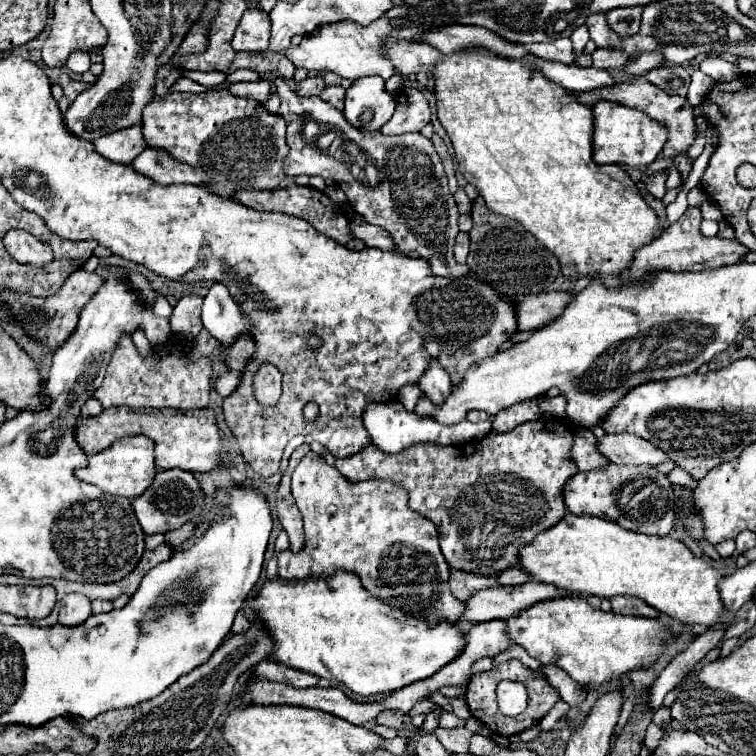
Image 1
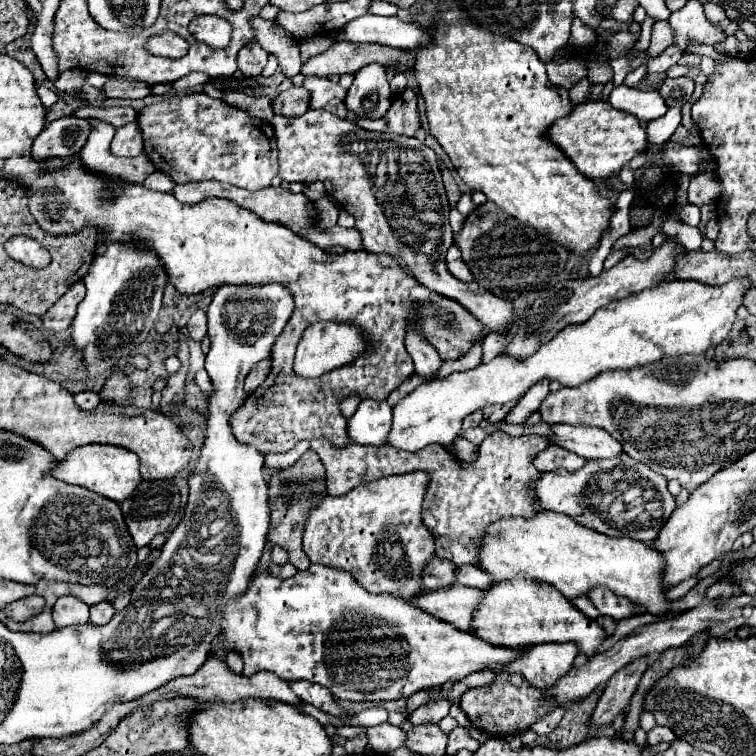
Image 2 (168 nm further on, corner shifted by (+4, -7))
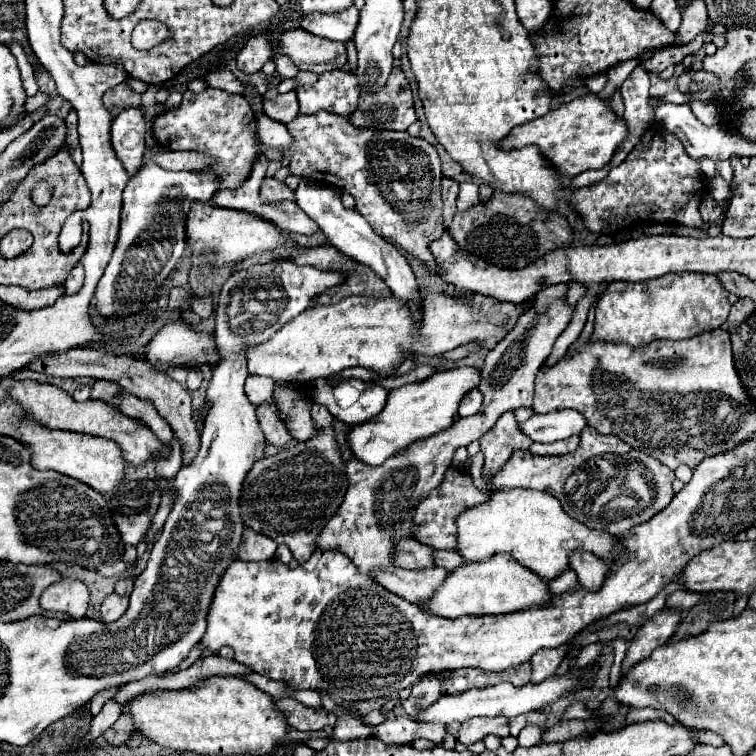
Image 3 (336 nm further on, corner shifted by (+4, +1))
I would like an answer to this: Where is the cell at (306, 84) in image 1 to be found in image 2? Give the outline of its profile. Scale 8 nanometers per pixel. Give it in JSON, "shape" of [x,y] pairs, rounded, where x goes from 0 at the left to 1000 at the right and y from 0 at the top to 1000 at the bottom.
{"shape":[[[385,116],[380,122],[372,122],[364,132],[361,132],[361,146],[364,151],[374,151],[374,153],[398,153],[406,148],[411,135],[411,124],[403,116]]]}

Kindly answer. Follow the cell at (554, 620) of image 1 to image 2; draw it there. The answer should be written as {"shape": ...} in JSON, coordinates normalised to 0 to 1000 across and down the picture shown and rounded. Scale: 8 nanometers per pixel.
{"shape":[[[700,762],[655,770],[649,780],[642,780],[642,791],[634,799],[626,820],[626,831],[636,847],[673,860],[702,857],[716,849],[755,849],[763,854],[766,865],[782,870],[806,841],[787,820],[771,815],[771,810],[766,810],[737,778],[702,767]]]}

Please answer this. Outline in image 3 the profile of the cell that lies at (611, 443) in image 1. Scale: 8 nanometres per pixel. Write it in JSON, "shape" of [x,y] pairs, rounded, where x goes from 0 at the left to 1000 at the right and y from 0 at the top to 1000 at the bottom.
{"shape":[[[745,542],[726,548],[705,548],[700,556],[687,558],[687,569],[705,585],[737,585],[750,577],[771,571],[776,558],[766,545]]]}

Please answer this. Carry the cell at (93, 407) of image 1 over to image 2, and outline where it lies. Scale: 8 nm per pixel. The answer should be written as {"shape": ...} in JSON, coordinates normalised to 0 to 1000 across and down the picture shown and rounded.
{"shape":[[[107,516],[107,519],[99,521],[99,532],[110,542],[123,542],[131,534],[131,524],[126,519],[120,519],[120,516]]]}

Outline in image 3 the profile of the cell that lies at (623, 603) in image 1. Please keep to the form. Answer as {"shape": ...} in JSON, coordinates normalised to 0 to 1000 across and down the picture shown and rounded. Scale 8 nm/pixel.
{"shape":[[[761,728],[753,733],[753,746],[763,757],[763,765],[774,780],[792,780],[800,762],[803,762],[803,746],[776,728]]]}

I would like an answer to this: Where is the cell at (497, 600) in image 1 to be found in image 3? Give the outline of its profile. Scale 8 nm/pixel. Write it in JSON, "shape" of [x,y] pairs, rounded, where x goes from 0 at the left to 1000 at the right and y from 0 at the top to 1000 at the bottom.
{"shape":[[[573,749],[573,751],[560,751],[560,754],[536,754],[536,751],[509,751],[493,759],[496,767],[517,780],[520,786],[538,791],[541,796],[560,796],[581,778],[581,770],[586,770],[586,762],[591,762],[589,751]]]}

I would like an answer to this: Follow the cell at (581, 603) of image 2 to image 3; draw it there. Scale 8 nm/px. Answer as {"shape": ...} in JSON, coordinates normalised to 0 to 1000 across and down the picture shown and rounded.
{"shape":[[[750,751],[737,765],[724,767],[724,778],[726,778],[726,783],[734,783],[734,788],[745,786],[745,783],[753,783],[755,778],[761,778],[761,772],[763,772],[763,762],[761,762],[758,751]]]}

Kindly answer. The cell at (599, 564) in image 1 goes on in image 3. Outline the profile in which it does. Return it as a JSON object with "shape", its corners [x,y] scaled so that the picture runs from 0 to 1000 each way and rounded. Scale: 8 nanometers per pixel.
{"shape":[[[652,648],[647,661],[631,667],[626,672],[612,675],[604,685],[604,730],[615,743],[642,741],[644,735],[671,730],[689,749],[700,751],[718,767],[729,767],[739,762],[753,749],[753,730],[771,725],[784,730],[787,735],[811,741],[824,730],[821,720],[803,709],[803,704],[787,704],[782,698],[771,698],[763,688],[755,688],[745,675],[739,661],[731,656],[721,656],[713,648]]]}

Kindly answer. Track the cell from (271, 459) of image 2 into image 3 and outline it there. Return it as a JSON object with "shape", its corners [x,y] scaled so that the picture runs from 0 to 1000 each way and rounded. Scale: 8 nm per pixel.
{"shape":[[[361,529],[348,532],[345,537],[340,537],[340,553],[345,561],[345,569],[353,579],[353,585],[358,585],[361,590],[380,590],[385,582],[385,574],[380,571],[380,566],[372,561],[366,540],[361,534]]]}

